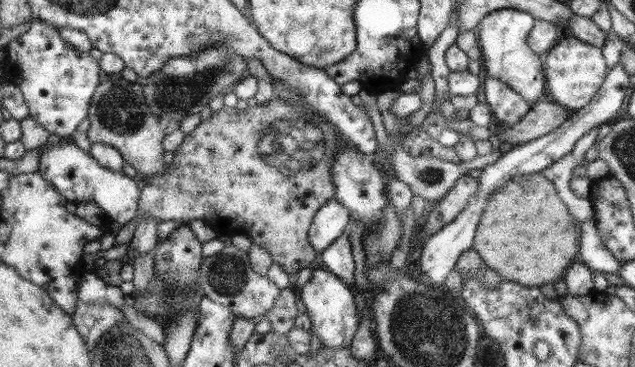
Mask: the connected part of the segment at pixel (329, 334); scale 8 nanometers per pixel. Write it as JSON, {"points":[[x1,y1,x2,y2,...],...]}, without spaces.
{"points":[[316,268,311,271,308,281,300,286,300,301,302,301,306,315,311,321,311,331,316,333,320,342,327,348,348,348,358,329,358,315,354,297,348,291,345,283,340,283,328,270]]}

